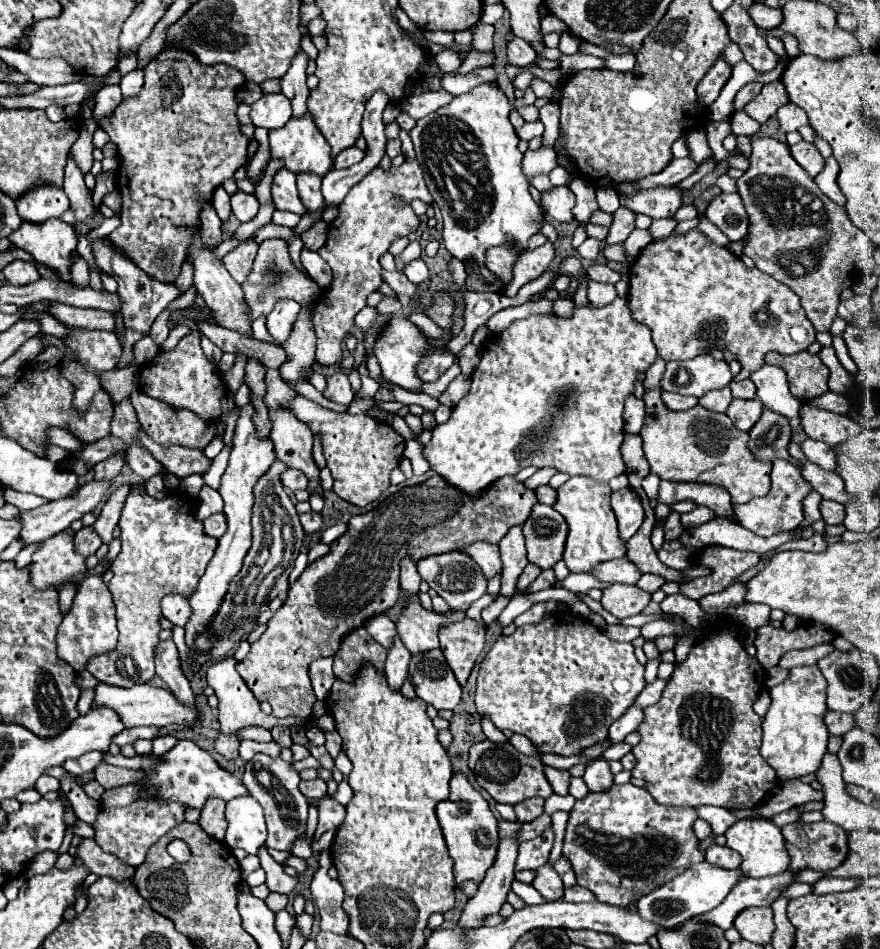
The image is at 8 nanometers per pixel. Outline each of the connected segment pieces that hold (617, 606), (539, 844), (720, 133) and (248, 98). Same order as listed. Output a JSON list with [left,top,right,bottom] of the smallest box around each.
[[601,584,651,618],[515,828,555,872],[705,121,731,162],[237,82,263,104]]

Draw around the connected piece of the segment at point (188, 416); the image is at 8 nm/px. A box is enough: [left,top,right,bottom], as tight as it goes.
[131,390,215,450]

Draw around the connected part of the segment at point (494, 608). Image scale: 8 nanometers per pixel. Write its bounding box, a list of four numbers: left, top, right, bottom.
[481,589,521,624]

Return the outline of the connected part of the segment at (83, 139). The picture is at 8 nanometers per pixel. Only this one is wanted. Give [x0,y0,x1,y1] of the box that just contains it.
[71,118,97,172]

